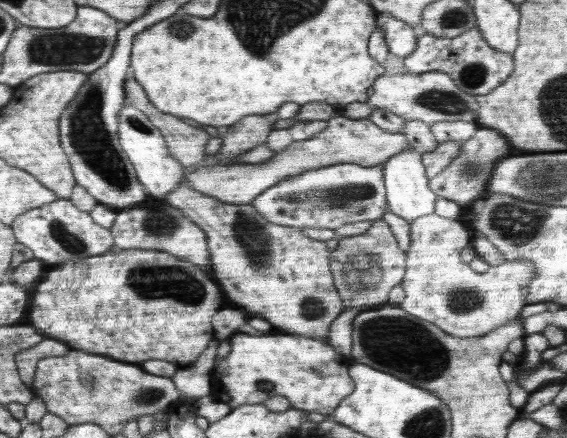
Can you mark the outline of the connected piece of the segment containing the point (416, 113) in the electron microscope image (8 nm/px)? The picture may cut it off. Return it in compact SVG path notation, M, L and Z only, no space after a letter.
M428 71L419 75L387 73L381 75L372 87L375 93L368 98L368 101L347 105L343 116L361 120L367 119L375 109L386 109L407 121L413 119L423 121L429 127L433 127L439 122L473 122L478 120L479 105L476 96L468 95L465 91L459 89L451 76L442 71Z

